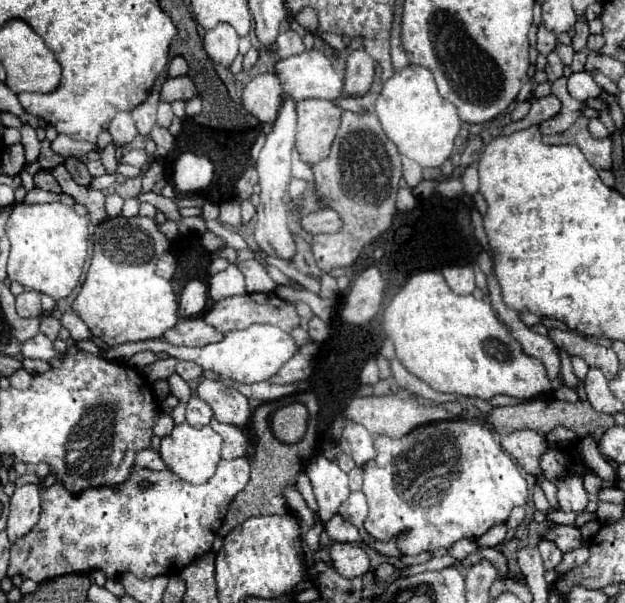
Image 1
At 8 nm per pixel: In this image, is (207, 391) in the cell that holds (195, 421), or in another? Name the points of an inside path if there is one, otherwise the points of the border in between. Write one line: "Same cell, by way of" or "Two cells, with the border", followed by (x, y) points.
Two cells, with the border (194, 393), (198, 397), (200, 397), (202, 401), (208, 403), (208, 405), (212, 408), (213, 418)

